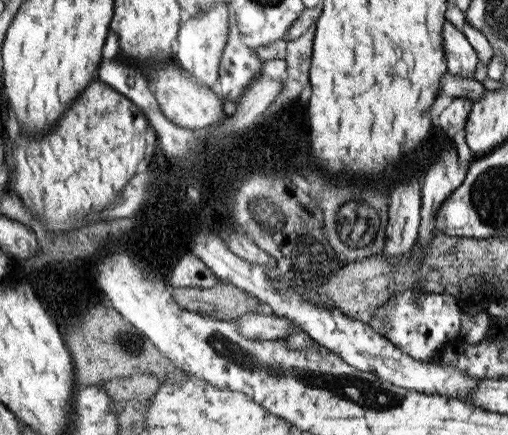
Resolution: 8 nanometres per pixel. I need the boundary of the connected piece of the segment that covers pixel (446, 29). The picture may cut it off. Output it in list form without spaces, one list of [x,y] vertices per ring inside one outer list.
[[[447,20],[442,30],[448,73],[473,79],[479,60],[468,38]]]

